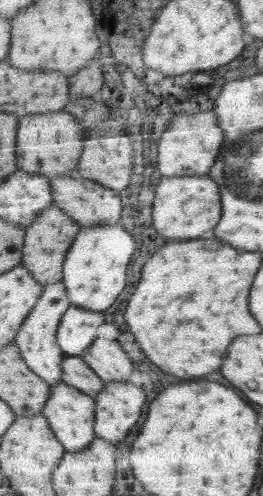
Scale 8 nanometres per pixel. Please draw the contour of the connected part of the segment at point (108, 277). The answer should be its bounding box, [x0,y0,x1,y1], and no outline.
[64,223,138,312]

